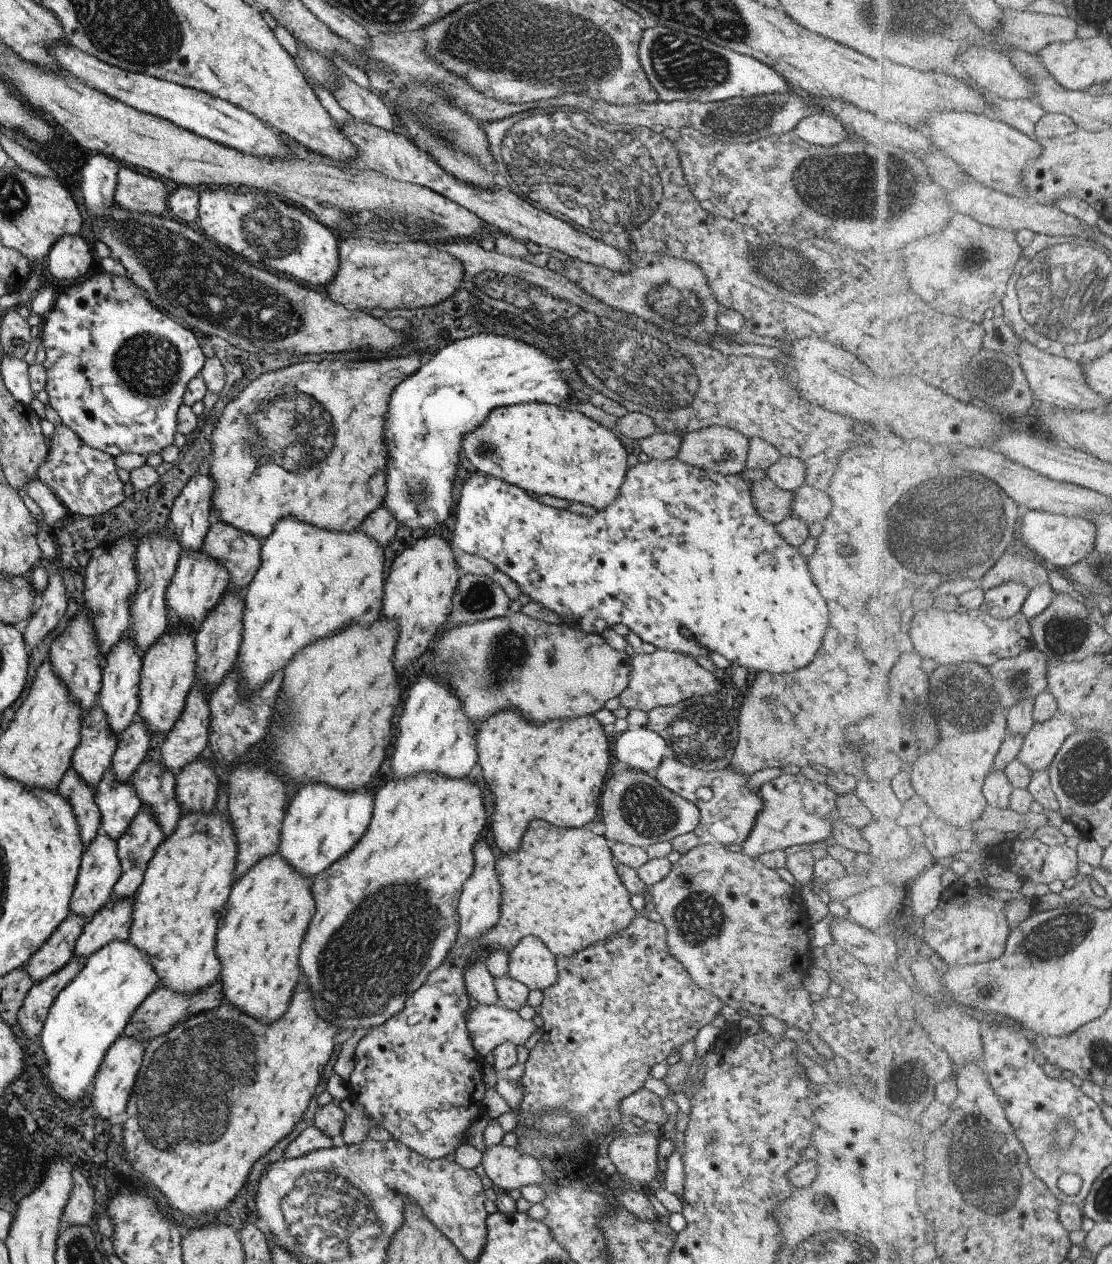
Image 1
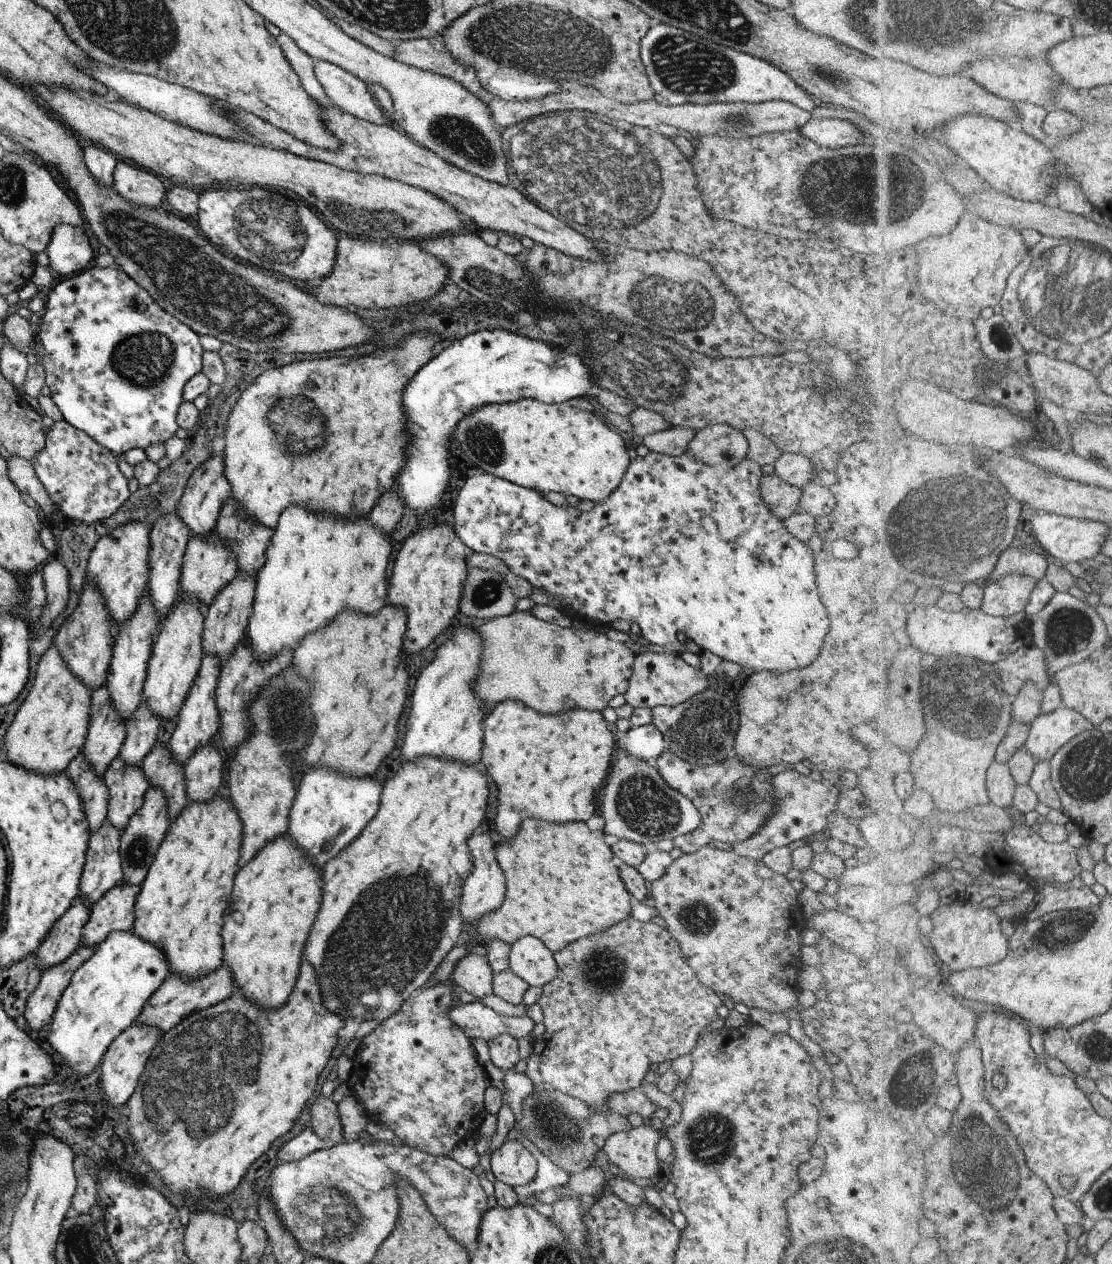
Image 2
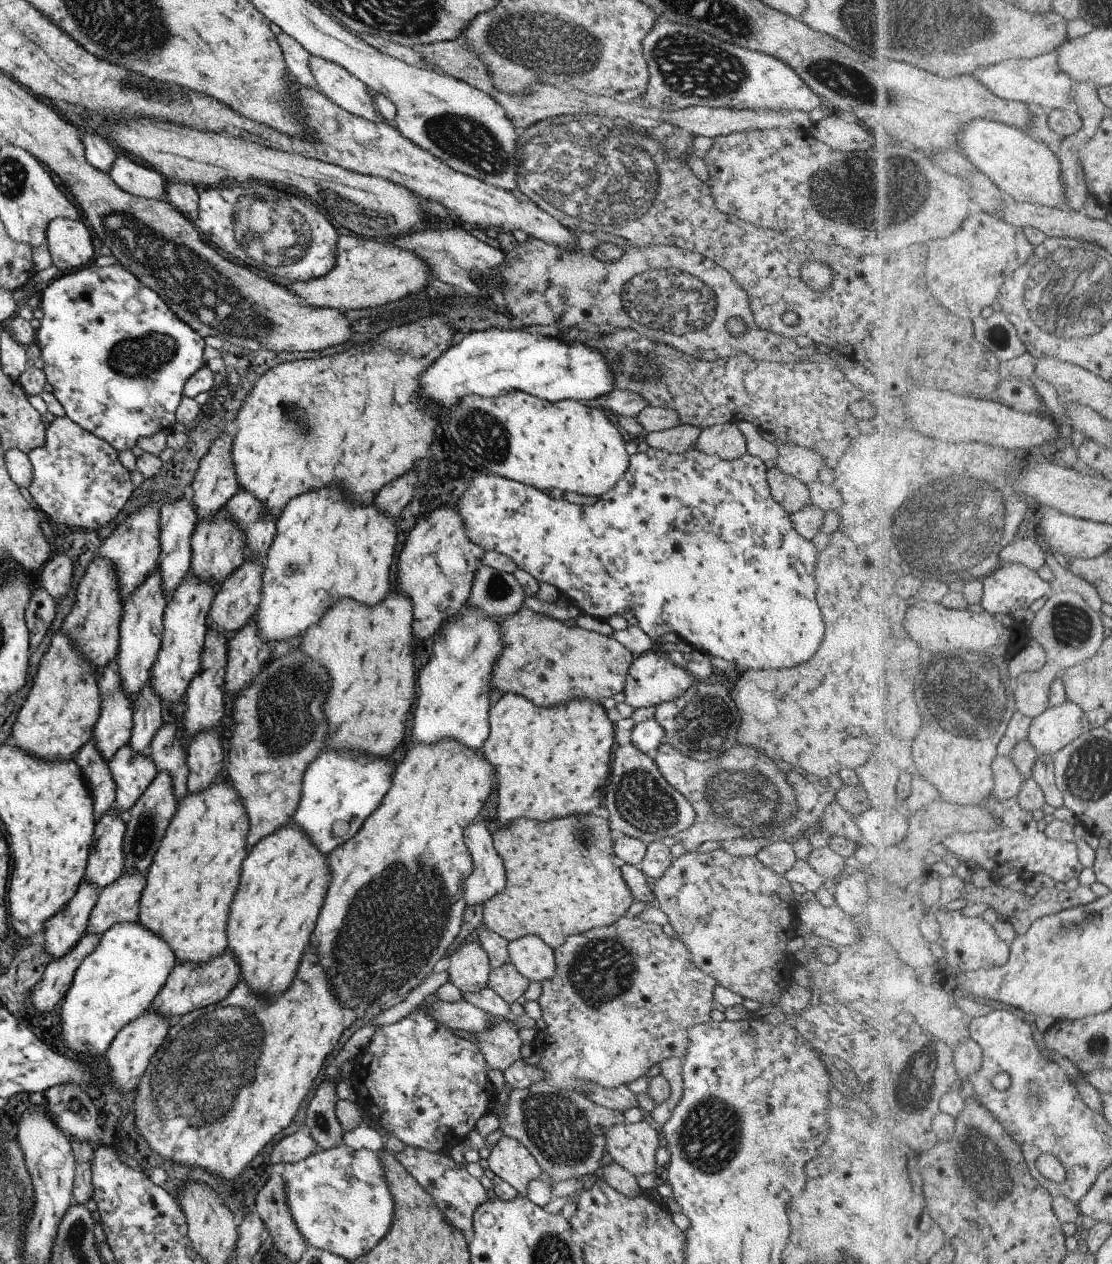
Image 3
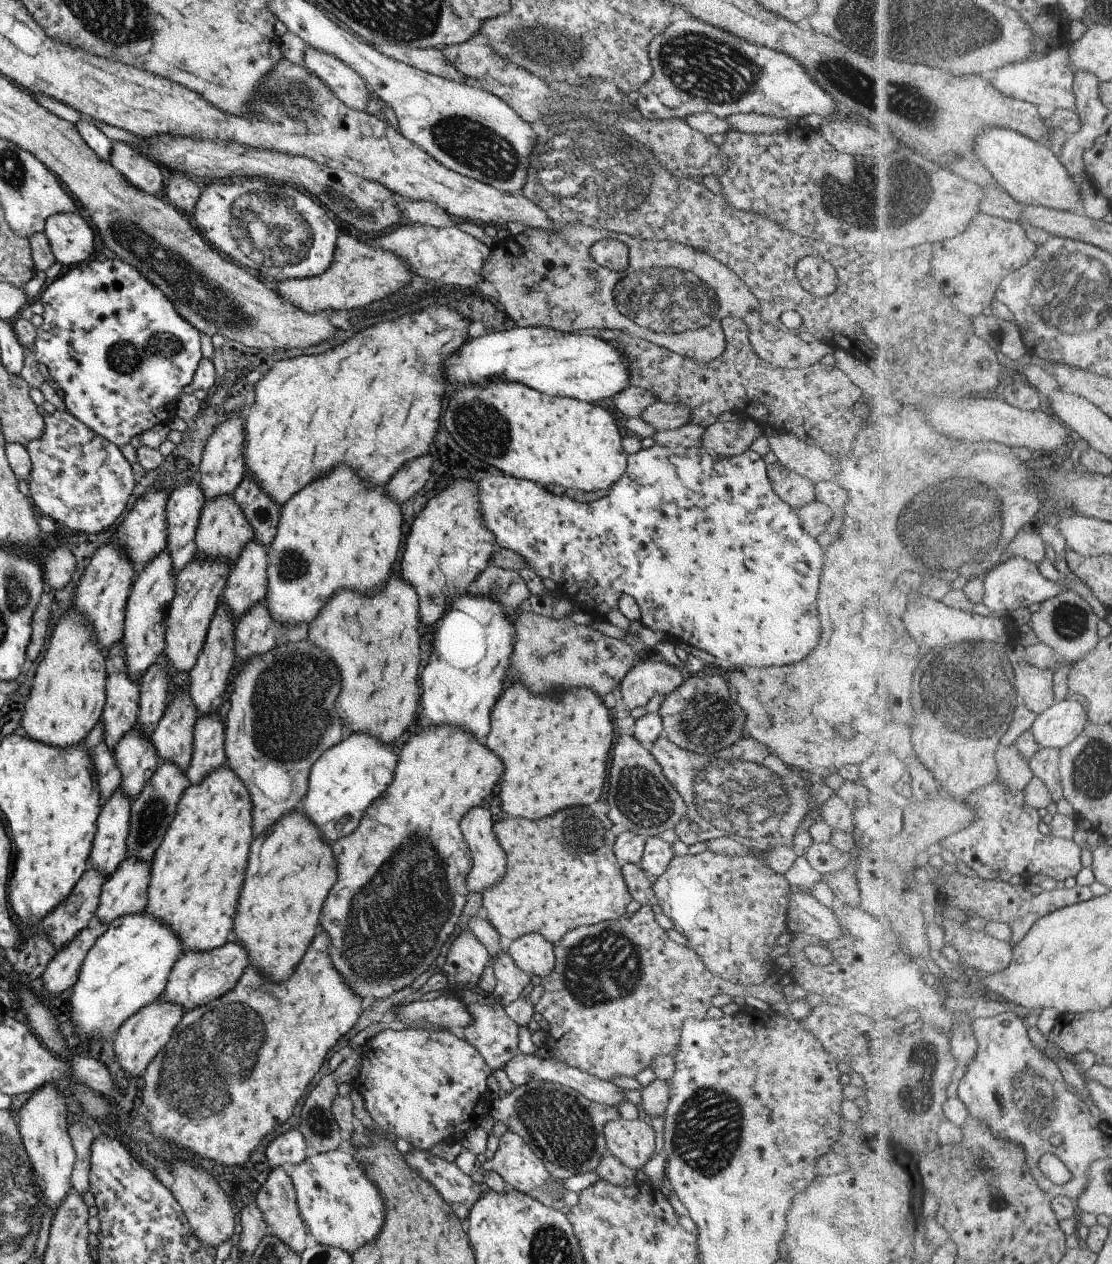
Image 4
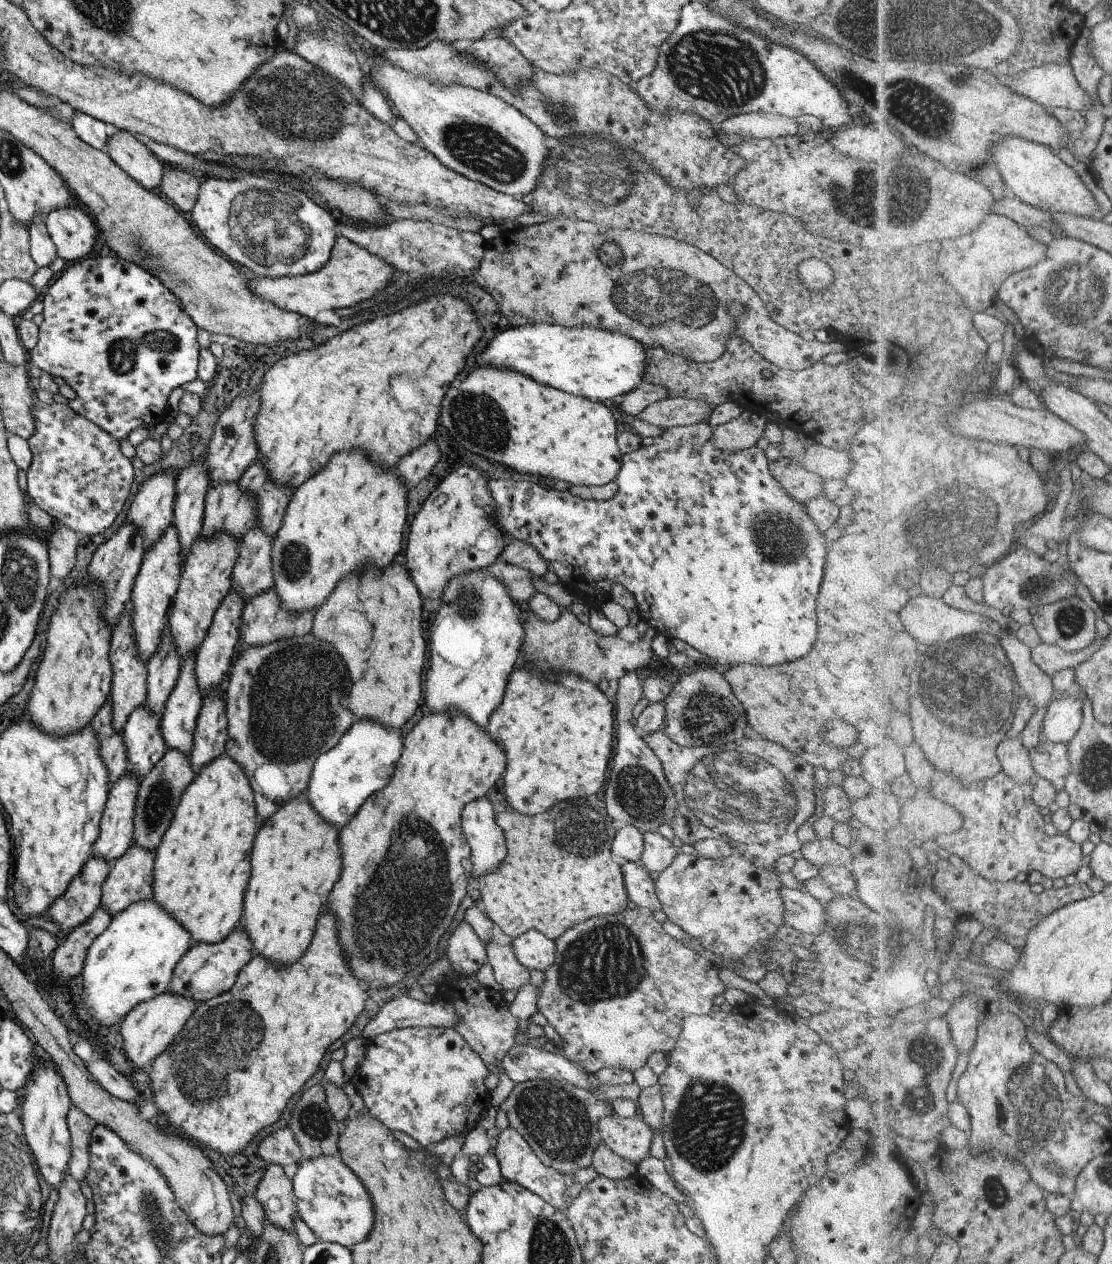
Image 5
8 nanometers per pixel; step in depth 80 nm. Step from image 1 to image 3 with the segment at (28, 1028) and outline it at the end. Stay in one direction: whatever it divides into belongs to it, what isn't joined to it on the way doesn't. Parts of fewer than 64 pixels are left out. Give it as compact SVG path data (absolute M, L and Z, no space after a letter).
M84 934L82 938L61 958L51 960L43 970L41 980L30 993L30 1002L37 1015L44 1014L53 1009L53 1006L63 998L77 966L83 958L93 952L93 948L99 943L97 934Z

